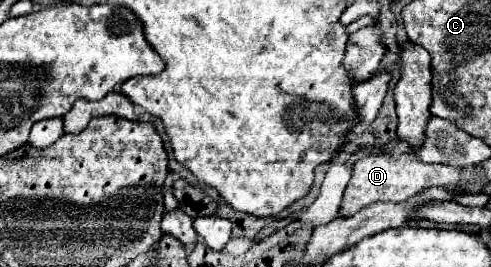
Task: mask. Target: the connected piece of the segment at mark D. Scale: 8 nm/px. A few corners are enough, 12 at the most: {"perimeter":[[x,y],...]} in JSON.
{"perimeter":[[413,153],[355,161],[341,215],[453,185],[463,169]]}

